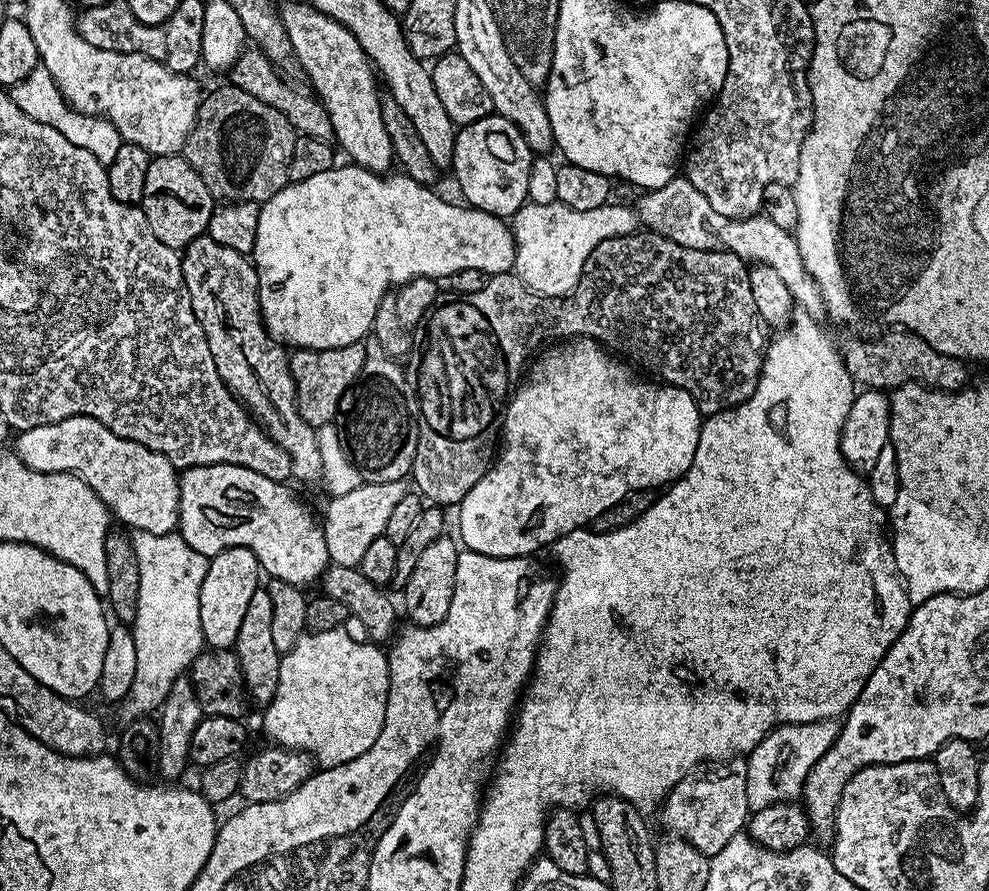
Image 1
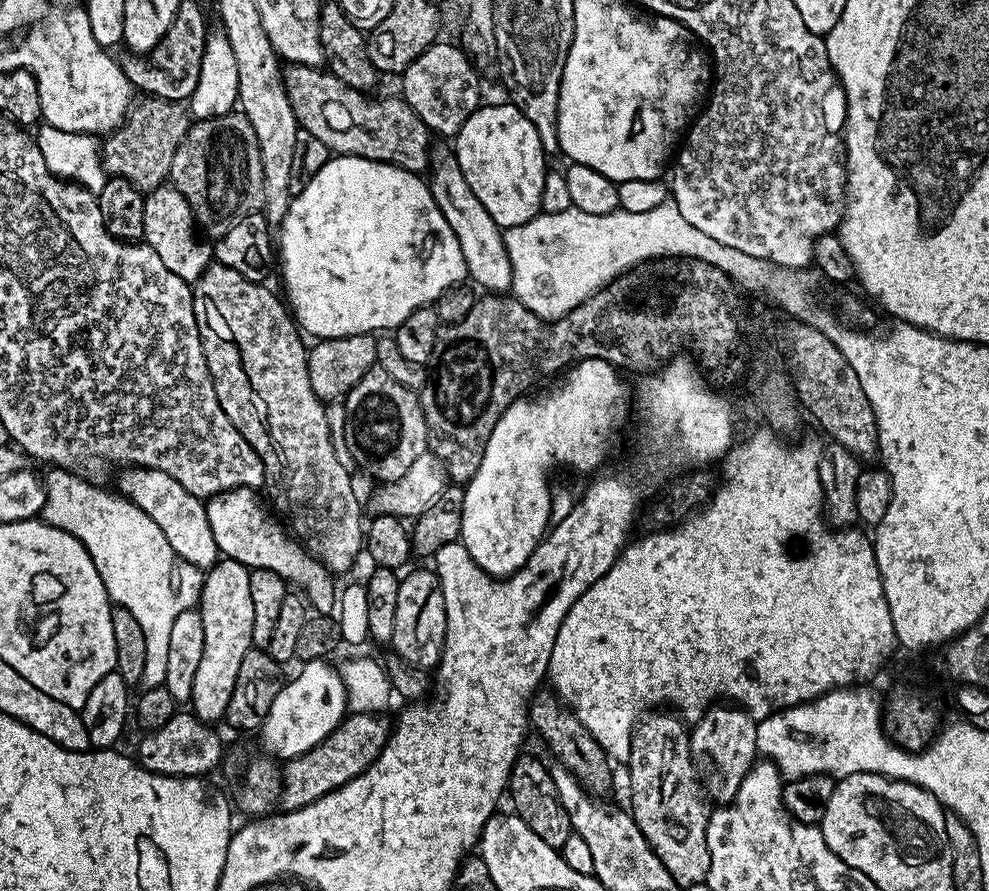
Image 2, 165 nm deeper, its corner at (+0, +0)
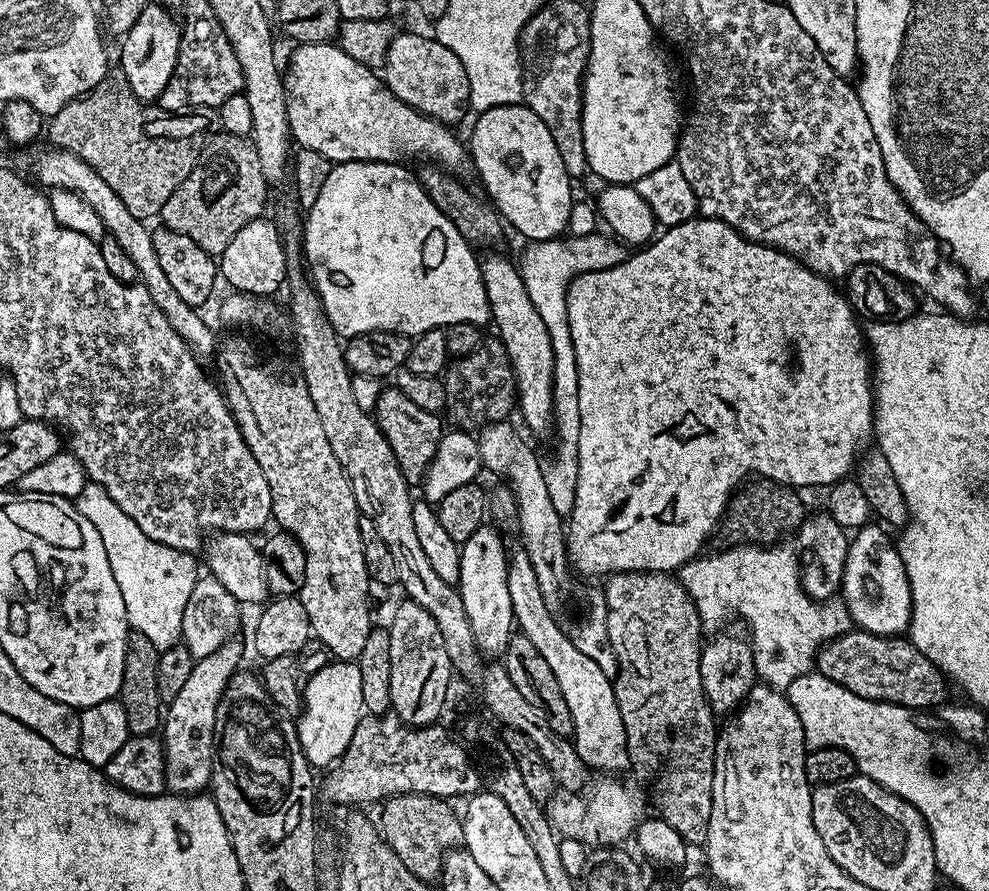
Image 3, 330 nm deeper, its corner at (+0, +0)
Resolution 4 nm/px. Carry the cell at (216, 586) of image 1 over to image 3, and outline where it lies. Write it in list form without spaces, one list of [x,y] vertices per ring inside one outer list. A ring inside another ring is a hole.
[[[233,638],[223,644],[214,654],[195,661],[190,679],[178,698],[167,701],[162,716],[162,743],[164,746],[164,787],[173,796],[195,796],[203,793],[212,782],[212,765],[216,750],[216,715],[218,702],[236,672],[241,671],[240,659],[244,648],[239,639]]]

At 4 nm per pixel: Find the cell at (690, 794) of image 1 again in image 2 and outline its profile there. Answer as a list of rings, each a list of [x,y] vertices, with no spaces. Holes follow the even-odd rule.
[[[713,706],[690,728],[690,750],[699,775],[708,776],[706,788],[717,805],[729,804],[742,786],[742,778],[757,763],[756,725],[749,712],[739,706]]]

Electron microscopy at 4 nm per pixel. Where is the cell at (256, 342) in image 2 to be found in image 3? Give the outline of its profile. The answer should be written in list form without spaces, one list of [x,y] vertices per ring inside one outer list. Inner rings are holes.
[[[232,334],[229,340],[221,339],[218,344],[218,357],[220,356],[220,378],[219,383],[222,385],[222,391],[227,399],[229,410],[236,419],[236,424],[240,428],[242,438],[246,442],[246,446],[250,450],[250,454],[254,454],[254,458],[258,462],[258,466],[262,466],[262,474],[266,478],[266,482],[270,486],[270,494],[272,495],[272,520],[275,521],[283,531],[288,532],[302,546],[302,550],[306,554],[306,582],[302,582],[298,593],[302,606],[306,606],[306,614],[310,618],[310,626],[312,627],[312,636],[321,640],[328,647],[329,653],[336,660],[346,660],[356,662],[359,655],[362,654],[362,648],[366,644],[366,638],[374,629],[372,623],[372,612],[368,609],[368,588],[370,589],[370,581],[368,579],[368,571],[366,570],[366,558],[362,554],[362,534],[358,530],[358,522],[360,521],[360,507],[356,504],[354,498],[354,490],[350,486],[350,482],[346,478],[346,474],[342,470],[342,466],[338,462],[338,458],[334,458],[334,450],[330,450],[330,442],[326,439],[326,430],[322,427],[322,418],[318,418],[318,410],[314,410],[314,402],[310,402],[310,390],[306,390],[306,382],[299,375],[291,376],[288,372],[283,372],[274,361],[268,360],[263,364],[258,357],[252,353],[252,348],[246,341],[242,340],[241,335]]]

